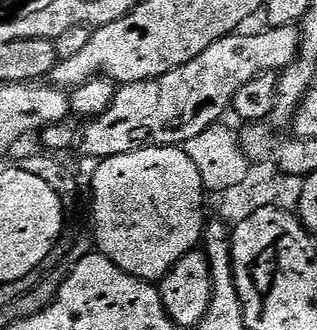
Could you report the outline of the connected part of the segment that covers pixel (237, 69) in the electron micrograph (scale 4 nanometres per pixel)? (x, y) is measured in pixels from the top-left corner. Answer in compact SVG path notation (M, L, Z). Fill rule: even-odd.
M265 27L265 32L252 32L249 36L233 34L214 42L214 46L206 46L198 58L186 62L178 70L170 70L162 74L157 80L143 80L126 84L116 89L116 97L110 102L110 106L97 116L91 117L80 136L80 148L88 156L95 158L107 158L133 152L136 148L150 148L156 146L183 146L192 138L202 134L212 125L219 125L223 112L227 113L232 107L234 94L250 82L250 78L258 78L258 74L283 72L300 49L300 33L295 27L274 28Z

